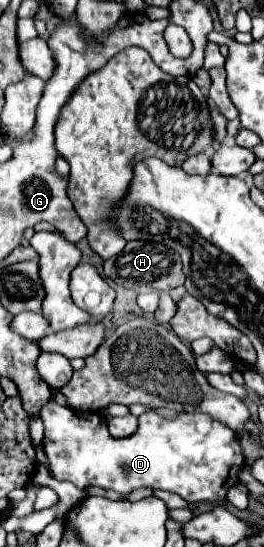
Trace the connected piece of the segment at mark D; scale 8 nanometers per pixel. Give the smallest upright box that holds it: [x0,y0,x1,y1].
[40,400,244,504]

